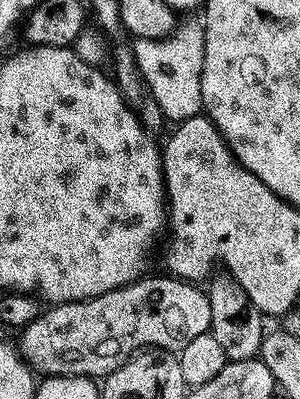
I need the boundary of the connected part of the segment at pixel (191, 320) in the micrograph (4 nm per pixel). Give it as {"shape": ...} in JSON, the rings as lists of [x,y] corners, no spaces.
{"shape":[[[146,276],[122,290],[112,290],[86,302],[62,302],[46,309],[20,331],[22,358],[30,370],[41,376],[104,380],[142,347],[168,347],[169,330],[182,334],[185,340],[210,333],[208,293],[192,286],[192,281],[168,277]]]}

